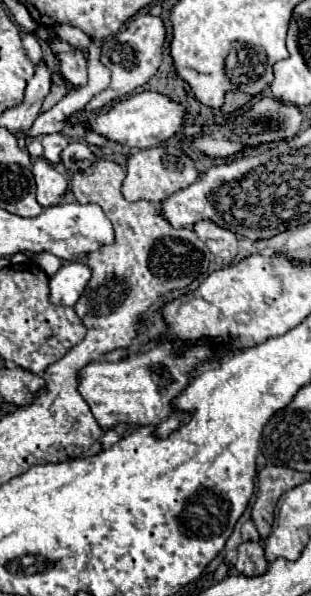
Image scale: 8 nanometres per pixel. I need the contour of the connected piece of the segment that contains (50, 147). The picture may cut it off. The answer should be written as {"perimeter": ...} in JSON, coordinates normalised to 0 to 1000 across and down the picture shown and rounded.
{"perimeter":[[[161,223],[161,227],[141,227],[129,240],[141,247],[141,267],[154,267],[161,273],[186,273],[193,253],[219,243],[219,233],[199,223]]]}

